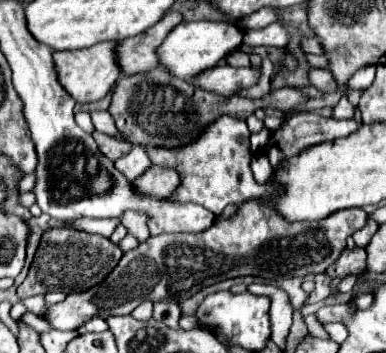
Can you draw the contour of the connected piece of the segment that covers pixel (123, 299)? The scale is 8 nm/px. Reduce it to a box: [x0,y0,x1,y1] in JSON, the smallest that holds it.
[46,198,368,332]

